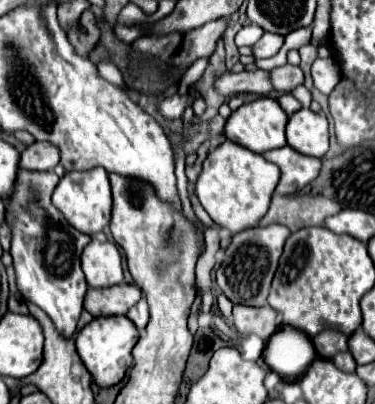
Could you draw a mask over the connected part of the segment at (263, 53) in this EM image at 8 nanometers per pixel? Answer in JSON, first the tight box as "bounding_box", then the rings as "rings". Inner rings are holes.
{"bounding_box":[252,32,284,58],"rings":[[[264,32],[262,38],[252,46],[252,52],[254,52],[254,58],[270,58],[274,56],[280,46],[282,46],[284,38],[278,36],[278,34],[270,34],[270,32]]]}

